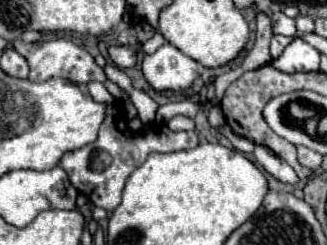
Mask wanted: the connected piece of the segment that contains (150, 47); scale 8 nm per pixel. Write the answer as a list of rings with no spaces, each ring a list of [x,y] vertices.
[[[155,32],[143,46],[141,46],[141,50],[145,52],[145,54],[153,54],[159,46],[163,46],[165,44],[165,38],[159,34],[159,32]]]

